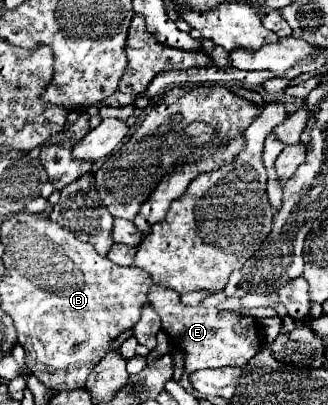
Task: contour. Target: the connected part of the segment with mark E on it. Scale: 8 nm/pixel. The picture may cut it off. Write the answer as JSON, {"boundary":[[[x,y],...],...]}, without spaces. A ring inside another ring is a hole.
{"boundary":[[[153,285],[149,291],[149,301],[153,309],[159,313],[163,329],[173,339],[175,347],[183,351],[185,357],[185,375],[179,383],[187,381],[187,375],[205,369],[205,367],[243,367],[259,349],[261,349],[261,337],[259,337],[259,323],[253,317],[241,317],[233,311],[219,311],[217,307],[187,307],[181,303],[179,293],[167,287]]]}

